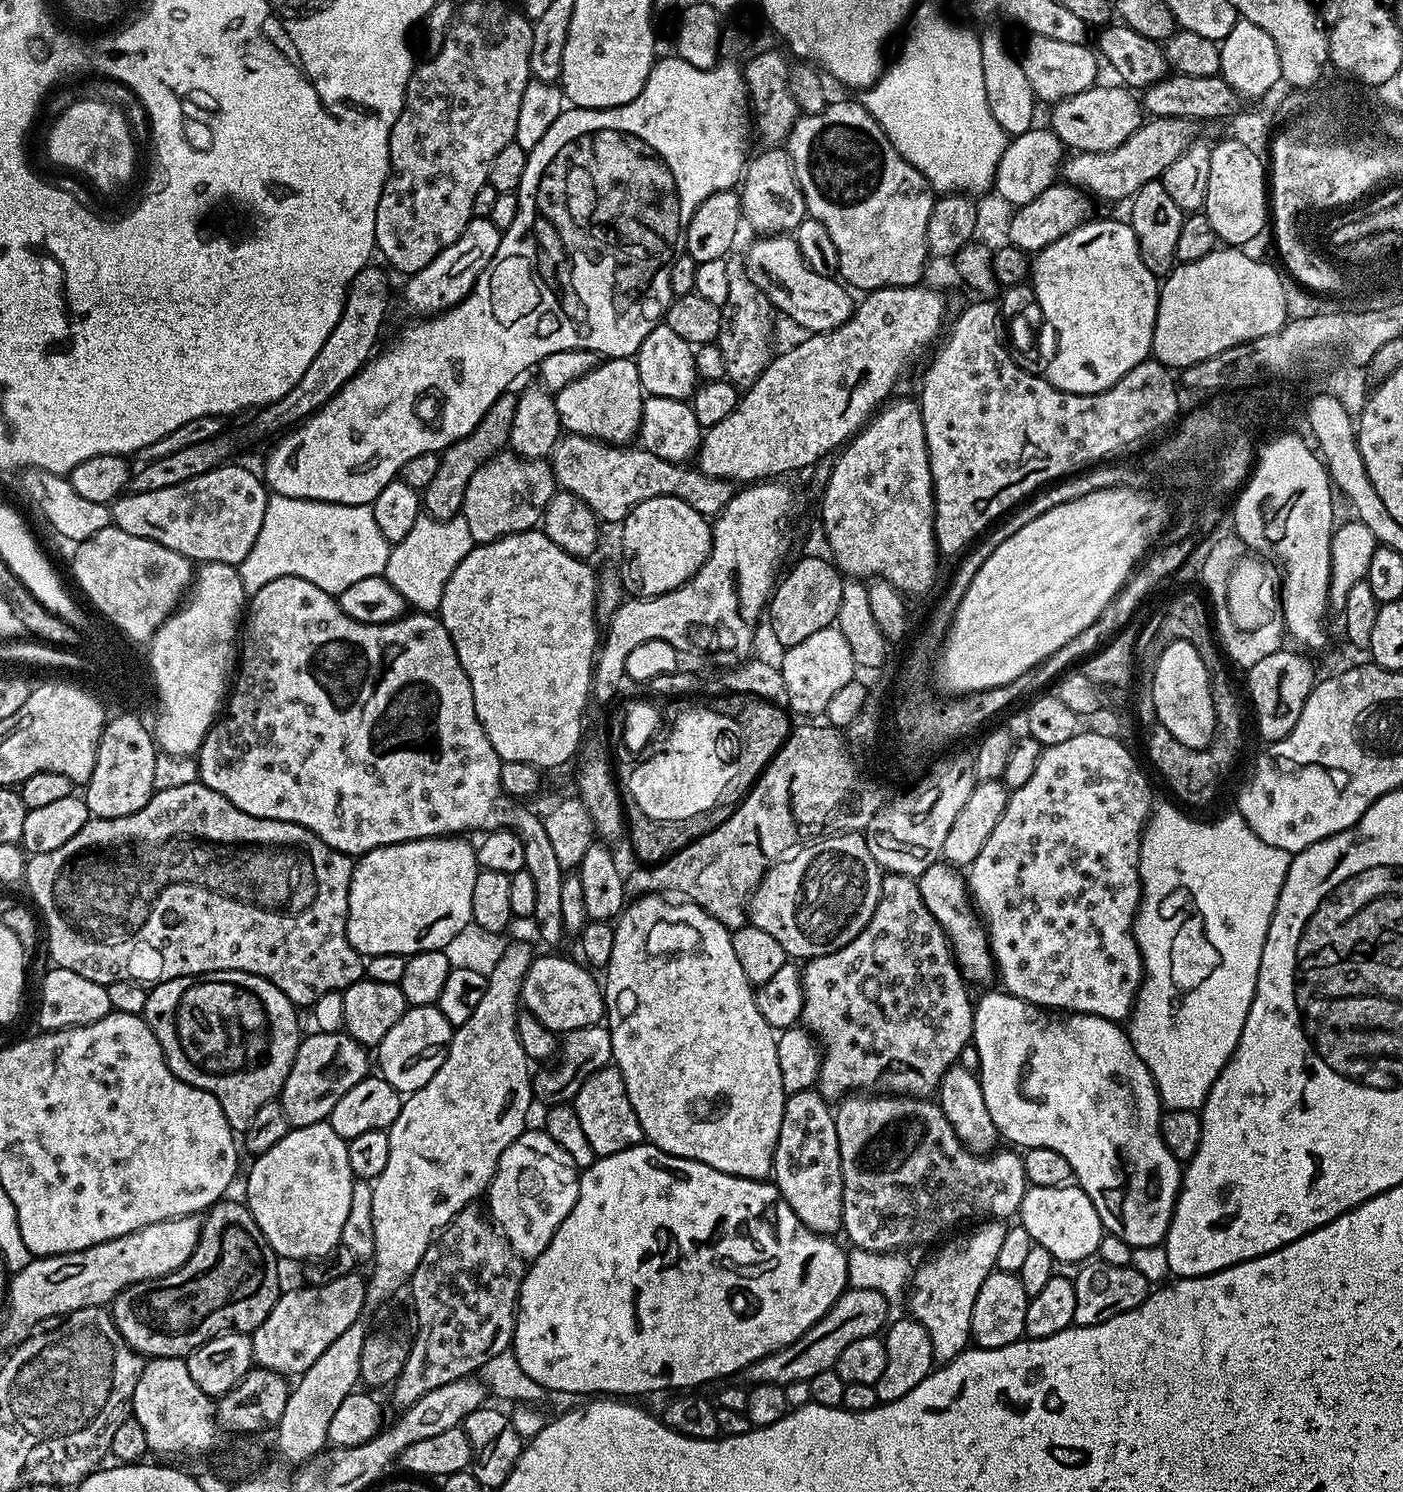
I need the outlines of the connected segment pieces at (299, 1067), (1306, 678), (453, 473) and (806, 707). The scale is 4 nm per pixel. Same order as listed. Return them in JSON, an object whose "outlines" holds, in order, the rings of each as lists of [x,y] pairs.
{"outlines":[[[[313,1031],[311,1035],[301,1039],[290,1074],[286,1074],[286,1082],[278,1097],[282,1110],[286,1110],[289,1125],[294,1128],[325,1123],[334,1106],[338,1106],[338,1098],[342,1098],[346,1090],[358,1086],[370,1072],[369,1049],[347,1032]]],[[[1281,650],[1266,654],[1262,662],[1254,662],[1254,666],[1247,669],[1248,696],[1256,711],[1256,728],[1264,742],[1281,740],[1290,734],[1290,730],[1294,730],[1294,722],[1298,722],[1302,706],[1306,706],[1306,698],[1310,698],[1312,687],[1318,682],[1311,662],[1304,657],[1307,655],[1303,651],[1295,651]]],[[[509,390],[500,395],[498,401],[494,402],[478,426],[466,438],[454,442],[439,453],[438,474],[434,474],[430,486],[422,489],[422,508],[427,515],[440,520],[450,520],[461,515],[466,486],[470,486],[470,478],[474,478],[474,472],[499,452],[505,451],[510,427],[514,424],[516,406],[517,395],[513,391]]],[[[835,626],[817,630],[810,638],[798,642],[798,646],[783,649],[782,655],[778,667],[786,682],[787,707],[793,713],[796,711],[800,718],[816,718],[823,714],[834,693],[842,690],[842,686],[853,680],[858,672],[849,643]]]]}

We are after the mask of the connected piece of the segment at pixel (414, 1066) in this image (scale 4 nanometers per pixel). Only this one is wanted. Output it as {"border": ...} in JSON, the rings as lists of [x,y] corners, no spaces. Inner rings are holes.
{"border":[[[436,1004],[417,1008],[410,1006],[404,1011],[402,1018],[398,1018],[394,1026],[390,1026],[386,1038],[382,1038],[382,1042],[375,1049],[375,1059],[376,1056],[380,1059],[379,1075],[402,1094],[416,1092],[422,1086],[426,1086],[426,1082],[430,1082],[434,1074],[438,1074],[438,1066],[442,1066],[446,1058],[453,1031],[454,1025]]]}

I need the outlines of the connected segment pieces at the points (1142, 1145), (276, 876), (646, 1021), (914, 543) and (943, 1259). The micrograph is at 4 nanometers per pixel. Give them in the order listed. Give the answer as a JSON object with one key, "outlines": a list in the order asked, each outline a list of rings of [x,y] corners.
{"outlines":[[[[997,990],[997,992],[984,992],[975,1001],[972,1009],[972,1043],[971,1047],[976,1048],[976,1060],[980,1063],[978,1067],[978,1075],[980,1077],[980,1085],[982,1086],[982,1098],[986,1098],[986,1110],[990,1110],[990,1118],[994,1118],[994,1126],[997,1133],[1001,1137],[1004,1136],[1009,1140],[1009,1145],[1015,1146],[1017,1149],[1023,1150],[1025,1148],[1037,1148],[1038,1146],[1046,1146],[1046,1150],[1055,1150],[1058,1154],[1062,1154],[1062,1158],[1066,1158],[1066,1162],[1070,1162],[1070,1170],[1074,1177],[1075,1183],[1079,1184],[1080,1189],[1090,1198],[1090,1202],[1094,1202],[1094,1210],[1098,1210],[1098,1218],[1102,1222],[1105,1233],[1122,1238],[1122,1242],[1129,1244],[1131,1248],[1154,1248],[1163,1245],[1164,1236],[1168,1232],[1170,1226],[1170,1218],[1174,1214],[1174,1206],[1176,1205],[1176,1199],[1180,1193],[1180,1177],[1182,1175],[1181,1161],[1174,1158],[1174,1154],[1166,1146],[1166,1142],[1162,1138],[1160,1133],[1160,1117],[1162,1115],[1162,1105],[1160,1102],[1160,1095],[1156,1089],[1156,1083],[1154,1078],[1150,1074],[1150,1070],[1146,1070],[1146,1062],[1142,1062],[1142,1058],[1138,1058],[1138,1054],[1134,1050],[1134,1046],[1130,1042],[1127,1031],[1117,1021],[1107,1020],[1106,1018],[1098,1018],[1094,1014],[1082,1014],[1081,1012],[1057,1012],[1055,1010],[1049,1010],[1046,1008],[1040,1008],[1037,1004],[1031,1004],[1026,1002],[1022,998],[1017,996],[1010,996],[1003,990]]],[[[195,782],[184,786],[175,786],[170,789],[153,791],[150,802],[146,802],[146,806],[142,806],[142,810],[138,810],[134,814],[126,814],[126,818],[110,818],[109,820],[88,819],[86,826],[82,826],[82,830],[78,830],[78,834],[74,834],[74,838],[70,838],[70,842],[64,843],[63,846],[58,846],[58,850],[50,850],[50,854],[34,854],[33,856],[28,856],[24,870],[23,883],[25,885],[28,884],[28,892],[32,895],[33,900],[31,903],[38,909],[39,915],[42,917],[43,927],[44,924],[48,927],[48,952],[52,955],[51,963],[58,968],[74,970],[74,974],[82,974],[82,978],[90,978],[90,982],[98,982],[99,984],[107,986],[114,982],[132,980],[135,984],[155,986],[167,980],[173,980],[174,978],[201,976],[207,972],[245,972],[246,974],[254,974],[255,976],[266,978],[266,982],[278,986],[278,990],[282,990],[282,994],[286,994],[286,998],[290,998],[292,1004],[297,1006],[303,1006],[303,1004],[304,1006],[311,1006],[315,1000],[322,998],[322,994],[326,994],[327,992],[343,992],[345,988],[348,988],[354,982],[358,982],[364,976],[365,961],[362,959],[360,953],[354,950],[354,946],[350,946],[348,935],[346,934],[346,922],[348,921],[348,887],[352,881],[353,867],[353,857],[347,856],[344,852],[334,850],[330,846],[326,846],[326,842],[322,842],[310,830],[306,830],[302,826],[291,824],[290,822],[254,818],[254,814],[246,814],[242,810],[238,810],[238,806],[226,802],[226,798],[222,798],[222,794],[218,794],[218,790],[210,790],[210,786]]],[[[660,894],[653,895],[637,895],[620,913],[614,924],[614,951],[610,954],[610,962],[608,967],[602,972],[602,991],[604,994],[604,1011],[606,1013],[606,1027],[610,1038],[612,1039],[612,1058],[614,1067],[622,1074],[622,1082],[626,1082],[626,1094],[630,1098],[630,1106],[634,1110],[634,1114],[638,1114],[638,1122],[644,1131],[644,1138],[647,1143],[655,1146],[658,1150],[662,1150],[671,1156],[678,1158],[686,1158],[687,1160],[697,1160],[706,1166],[710,1166],[714,1170],[722,1170],[722,1174],[734,1174],[738,1178],[750,1178],[751,1180],[768,1180],[772,1174],[772,1159],[774,1158],[774,1150],[778,1142],[778,1130],[782,1130],[782,1114],[784,1113],[784,1102],[786,1093],[782,1086],[782,1070],[778,1070],[778,1046],[776,1045],[777,1029],[770,1026],[770,1022],[766,1022],[766,1018],[762,1018],[761,1012],[758,1010],[758,1002],[756,1001],[756,993],[754,986],[746,978],[746,974],[742,971],[742,965],[738,962],[738,958],[734,955],[734,942],[732,941],[732,932],[722,926],[722,922],[718,922],[718,918],[714,918],[706,910],[702,910],[697,904],[691,902],[676,902],[680,904],[671,904],[671,899],[665,898]]],[[[915,399],[896,400],[892,405],[881,407],[865,423],[864,427],[852,437],[851,441],[843,445],[842,451],[835,457],[832,465],[832,473],[827,484],[823,485],[824,497],[820,500],[819,523],[823,525],[826,538],[829,540],[831,559],[841,573],[852,578],[879,578],[890,581],[901,593],[924,592],[936,580],[936,535],[934,534],[934,514],[936,513],[936,496],[932,493],[932,475],[930,474],[930,458],[926,446],[926,430],[922,426],[920,417],[920,405]]],[[[985,1220],[968,1231],[972,1230],[957,1240],[944,1242],[949,1244],[941,1243],[935,1249],[937,1252],[921,1268],[919,1265],[913,1271],[906,1292],[907,1311],[911,1319],[926,1326],[933,1357],[940,1362],[953,1360],[959,1352],[969,1347],[974,1298],[978,1298],[982,1282],[986,1282],[988,1275],[995,1269],[998,1249],[1002,1246],[1002,1238],[1006,1238],[1006,1227],[999,1220]]]]}

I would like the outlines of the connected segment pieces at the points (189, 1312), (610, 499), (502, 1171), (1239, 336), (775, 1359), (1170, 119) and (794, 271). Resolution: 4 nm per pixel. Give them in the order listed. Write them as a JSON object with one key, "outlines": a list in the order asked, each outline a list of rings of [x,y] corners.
{"outlines":[[[[225,1198],[219,1204],[213,1204],[203,1217],[200,1226],[200,1237],[198,1238],[198,1246],[194,1250],[194,1254],[190,1254],[190,1258],[179,1268],[170,1274],[166,1274],[157,1280],[147,1280],[144,1284],[134,1284],[126,1286],[121,1290],[110,1303],[110,1311],[112,1320],[116,1324],[116,1329],[122,1334],[122,1338],[127,1342],[134,1351],[139,1352],[145,1358],[174,1358],[175,1356],[187,1358],[192,1351],[198,1346],[202,1346],[206,1342],[210,1342],[216,1336],[221,1336],[223,1332],[243,1332],[251,1334],[258,1326],[262,1326],[262,1322],[270,1314],[270,1310],[274,1310],[274,1302],[280,1296],[282,1285],[280,1285],[280,1268],[276,1251],[272,1249],[266,1242],[266,1238],[262,1234],[262,1230],[258,1230],[258,1222],[254,1222],[254,1218],[250,1214],[247,1203],[241,1202],[239,1199],[231,1200]]],[[[561,435],[552,449],[550,463],[557,485],[582,498],[582,502],[594,510],[596,519],[605,525],[619,525],[638,502],[659,496],[682,498],[682,502],[694,506],[698,514],[715,518],[734,495],[733,481],[707,476],[692,466],[666,462],[666,458],[658,458],[658,454],[650,454],[639,446],[605,444],[593,436]]],[[[526,1130],[498,1158],[496,1172],[486,1189],[487,1215],[501,1236],[525,1262],[536,1259],[554,1238],[558,1226],[578,1202],[580,1172],[576,1163],[543,1130]]],[[[1224,246],[1189,264],[1177,263],[1160,284],[1158,314],[1154,322],[1152,356],[1169,370],[1183,370],[1214,354],[1228,353],[1230,346],[1246,344],[1279,332],[1290,319],[1288,296],[1280,276],[1268,264],[1247,256],[1236,246]]],[[[849,1287],[838,1298],[838,1302],[830,1306],[828,1313],[818,1322],[814,1322],[814,1326],[810,1326],[806,1334],[802,1334],[802,1338],[790,1342],[790,1346],[774,1354],[766,1354],[766,1358],[758,1358],[758,1362],[748,1367],[746,1376],[749,1376],[752,1384],[786,1385],[809,1380],[814,1378],[814,1374],[822,1374],[822,1370],[835,1368],[838,1354],[842,1354],[842,1350],[850,1346],[850,1342],[877,1335],[889,1320],[888,1303],[886,1298],[882,1298],[882,1294],[878,1294],[878,1290]]],[[[1157,116],[1141,123],[1134,134],[1109,152],[1076,152],[1062,164],[1062,176],[1072,187],[1100,200],[1124,200],[1135,196],[1146,182],[1160,180],[1164,171],[1197,139],[1197,125],[1177,116]]],[[[764,234],[749,246],[746,251],[746,263],[748,265],[748,273],[755,284],[763,285],[765,283],[764,276],[768,279],[766,291],[768,299],[772,301],[777,309],[780,308],[797,324],[800,328],[808,328],[809,333],[829,332],[838,326],[842,326],[852,316],[854,307],[853,293],[839,279],[823,276],[814,270],[810,270],[810,266],[806,266],[806,262],[802,258],[802,254],[796,245],[795,235],[792,234]]]]}

